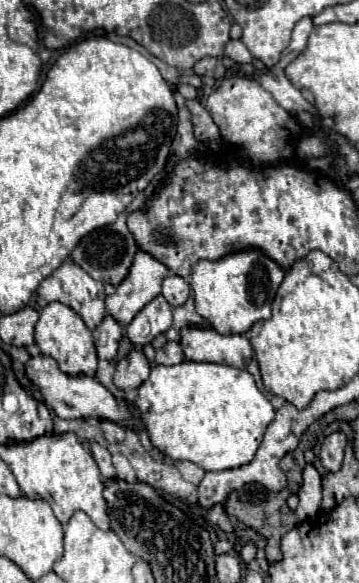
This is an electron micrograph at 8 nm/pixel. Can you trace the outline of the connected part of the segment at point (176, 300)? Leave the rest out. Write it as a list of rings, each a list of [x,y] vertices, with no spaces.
[[[169,275],[169,277],[165,277],[161,295],[167,299],[167,303],[169,303],[171,307],[181,307],[181,305],[185,305],[185,301],[189,299],[189,293],[191,293],[191,287],[189,287],[189,283],[187,283],[183,277],[179,277],[179,275]]]

